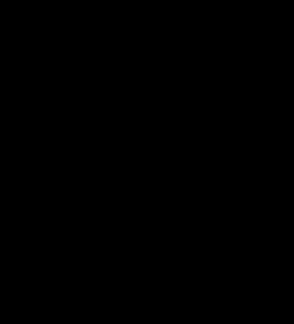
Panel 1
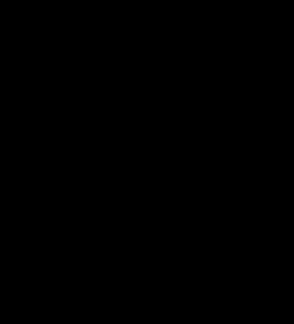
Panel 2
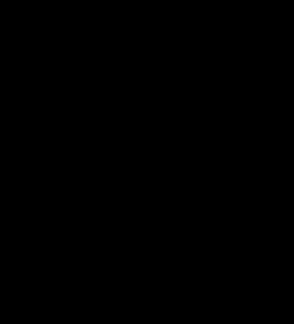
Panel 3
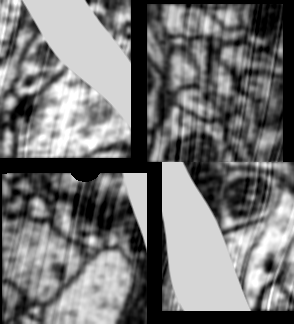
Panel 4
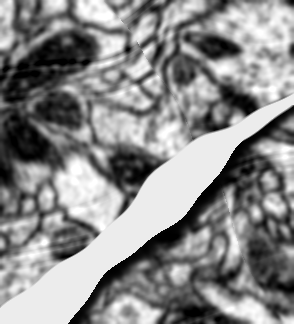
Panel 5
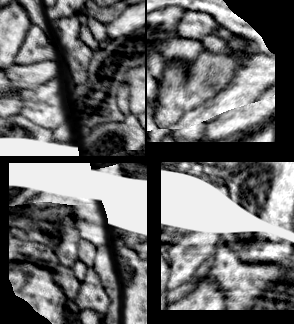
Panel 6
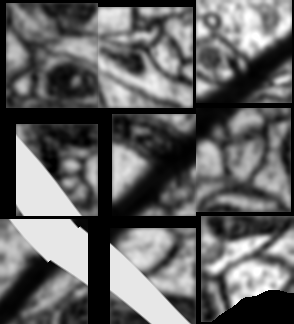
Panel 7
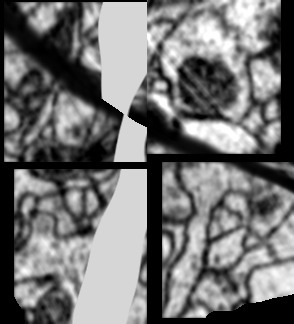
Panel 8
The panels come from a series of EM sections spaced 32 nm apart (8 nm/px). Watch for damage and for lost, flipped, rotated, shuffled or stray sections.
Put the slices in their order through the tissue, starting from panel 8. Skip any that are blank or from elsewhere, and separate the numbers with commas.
8, 6, 5, 4, 7

